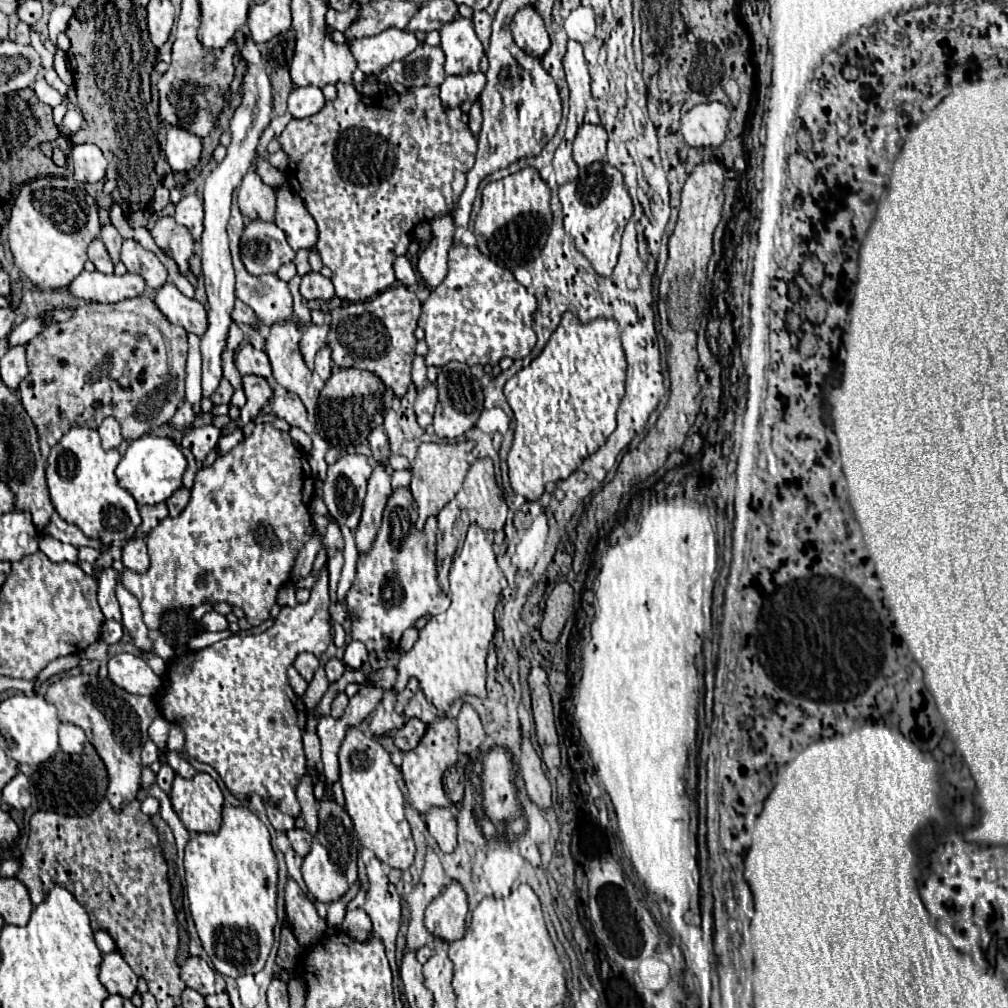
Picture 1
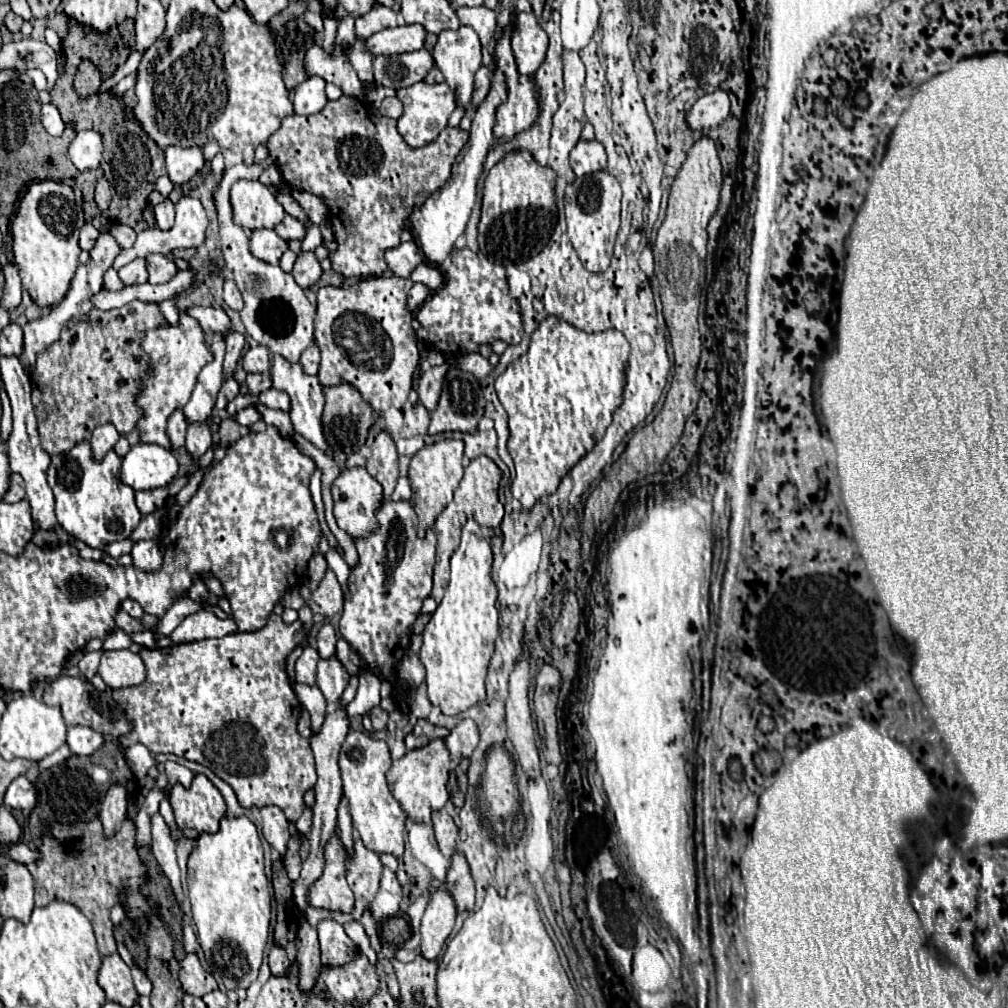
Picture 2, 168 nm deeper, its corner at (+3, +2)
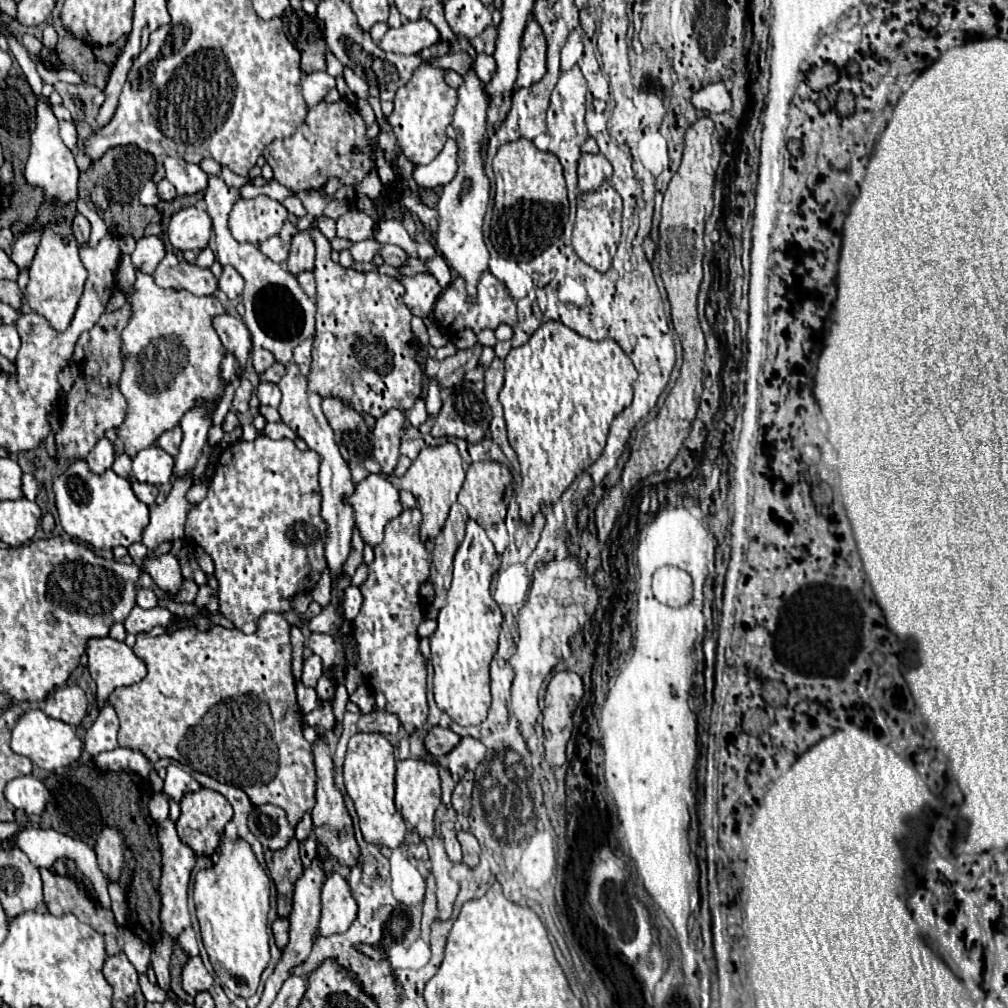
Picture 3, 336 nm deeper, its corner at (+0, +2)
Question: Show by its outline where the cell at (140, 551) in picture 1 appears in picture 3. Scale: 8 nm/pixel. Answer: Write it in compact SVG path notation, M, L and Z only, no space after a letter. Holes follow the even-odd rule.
M172 553L160 555L150 561L144 559L144 571L150 573L154 583L170 597L174 597L182 587L184 577L180 575L180 563Z

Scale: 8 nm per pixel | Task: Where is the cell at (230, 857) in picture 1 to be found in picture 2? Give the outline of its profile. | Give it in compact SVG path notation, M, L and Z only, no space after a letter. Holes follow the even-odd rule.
M225 815L215 835L201 833L195 849L187 859L187 883L189 883L191 913L197 927L197 939L205 951L209 973L217 981L223 981L227 989L249 987L257 979L271 921L271 895L263 865L263 845L253 821L247 817Z

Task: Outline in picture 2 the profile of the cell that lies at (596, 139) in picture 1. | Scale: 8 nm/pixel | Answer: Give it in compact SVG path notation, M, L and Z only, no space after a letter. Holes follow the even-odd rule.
M579 139L579 143L575 145L575 149L571 151L571 167L575 171L577 177L593 173L593 171L601 171L607 165L607 153L605 147L593 139L593 141L585 141Z

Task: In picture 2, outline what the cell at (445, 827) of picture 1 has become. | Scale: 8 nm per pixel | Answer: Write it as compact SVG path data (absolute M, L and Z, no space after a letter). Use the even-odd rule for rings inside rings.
M441 809L437 813L433 813L433 827L435 827L435 837L437 837L437 845L441 849L441 853L445 857L451 857L455 853L455 845L457 845L457 825L451 819L451 815Z

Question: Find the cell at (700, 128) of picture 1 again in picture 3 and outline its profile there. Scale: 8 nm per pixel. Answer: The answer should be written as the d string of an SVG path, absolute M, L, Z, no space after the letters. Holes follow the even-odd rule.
M722 81L704 85L700 91L692 95L692 103L696 109L702 109L706 113L724 113L732 107L730 93Z

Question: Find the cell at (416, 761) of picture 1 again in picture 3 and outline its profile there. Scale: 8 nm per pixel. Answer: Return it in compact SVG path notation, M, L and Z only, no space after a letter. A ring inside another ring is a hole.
M420 759L398 761L396 767L396 809L414 827L422 839L430 839L434 833L434 813L440 807L440 777L436 763Z

